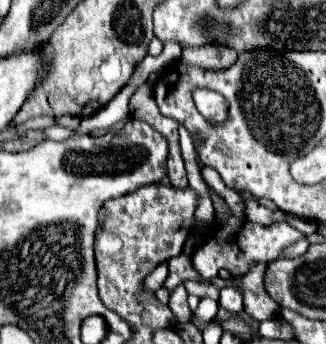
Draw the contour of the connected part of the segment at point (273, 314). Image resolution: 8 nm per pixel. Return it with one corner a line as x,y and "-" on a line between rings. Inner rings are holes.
259,262
259,264
251,266
243,278
235,280
235,284
239,284
243,288
245,312
259,322
279,318
279,304
275,304
271,298
267,298
267,292
263,288
265,268
267,268
267,264

